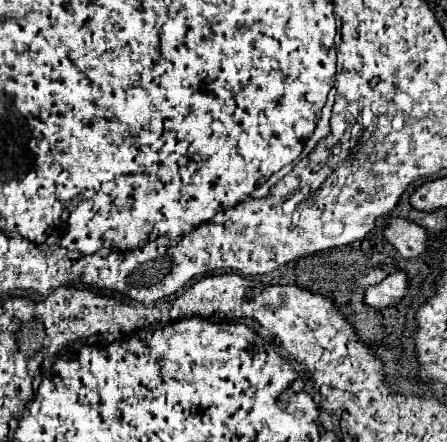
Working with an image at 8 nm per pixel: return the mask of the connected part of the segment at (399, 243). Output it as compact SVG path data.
M391 217L383 231L383 237L401 253L405 259L421 255L427 247L425 229L405 217Z

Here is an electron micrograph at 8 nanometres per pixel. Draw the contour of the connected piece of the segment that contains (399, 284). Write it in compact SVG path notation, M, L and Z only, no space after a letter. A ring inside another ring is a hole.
M403 271L391 273L381 283L365 289L365 303L371 307L377 307L377 309L395 305L405 295L405 287L407 287L405 273Z

